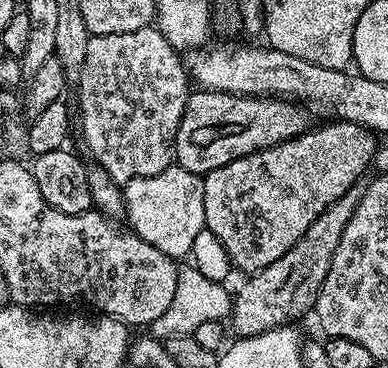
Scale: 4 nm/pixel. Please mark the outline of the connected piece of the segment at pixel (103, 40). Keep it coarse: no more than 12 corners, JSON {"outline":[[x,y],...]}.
{"outline":[[149,27],[89,36],[87,156],[117,183],[166,171],[190,92]]}

